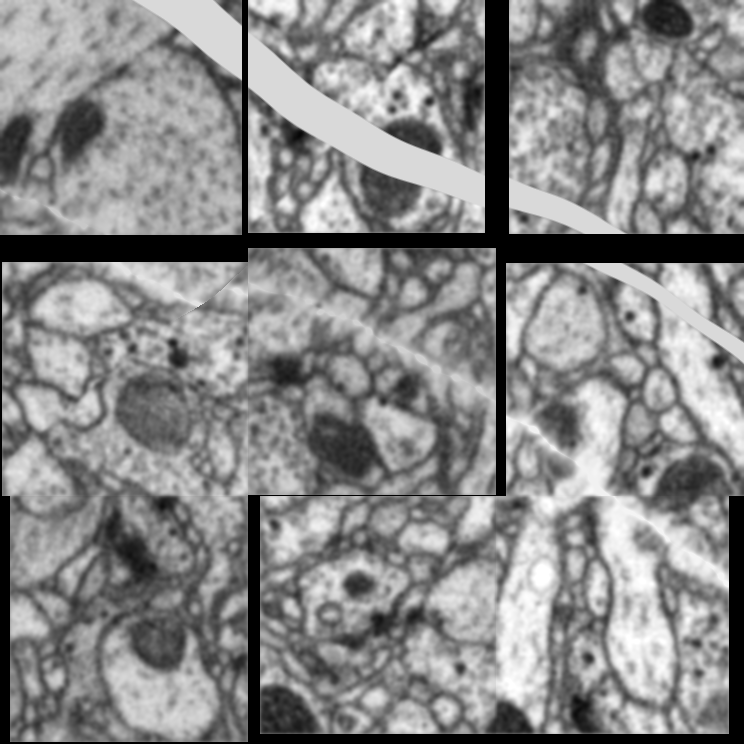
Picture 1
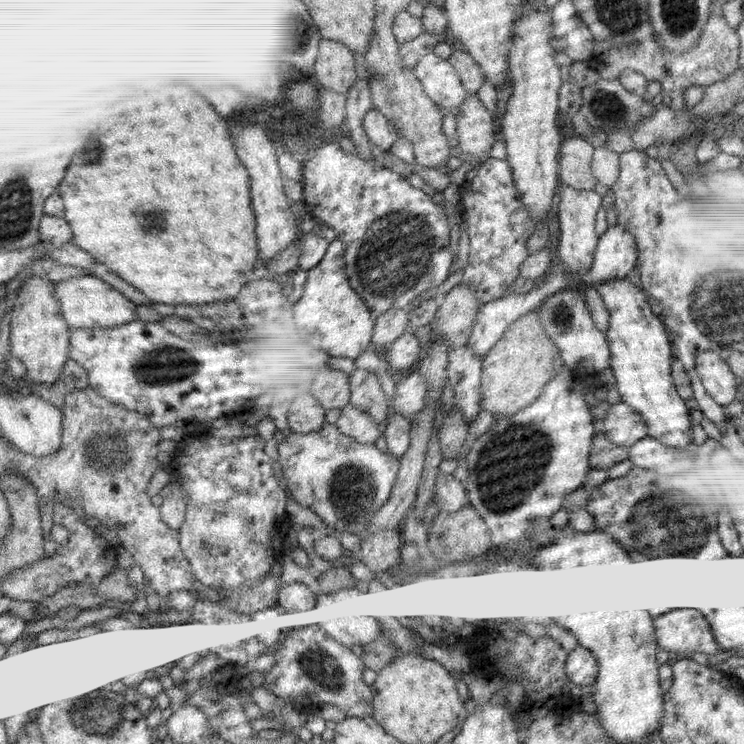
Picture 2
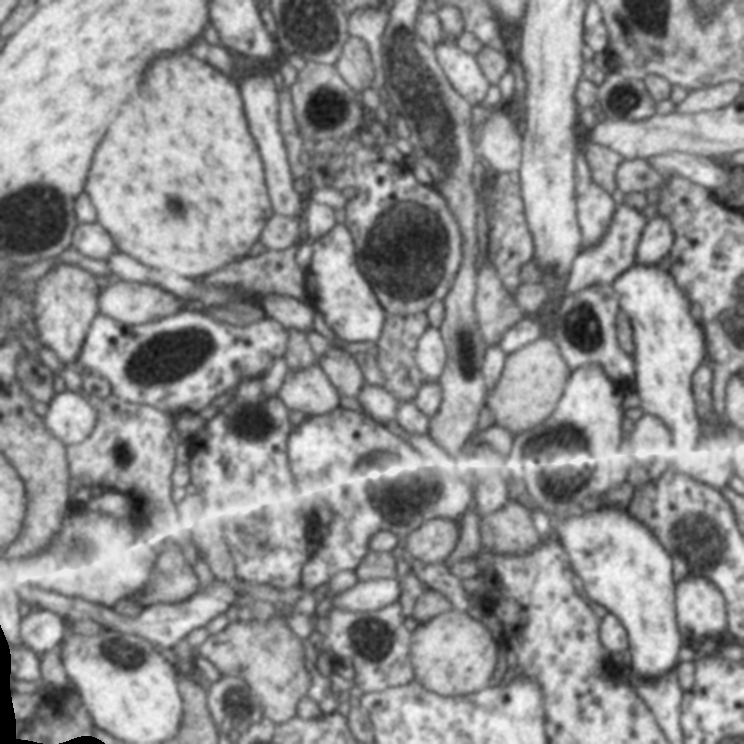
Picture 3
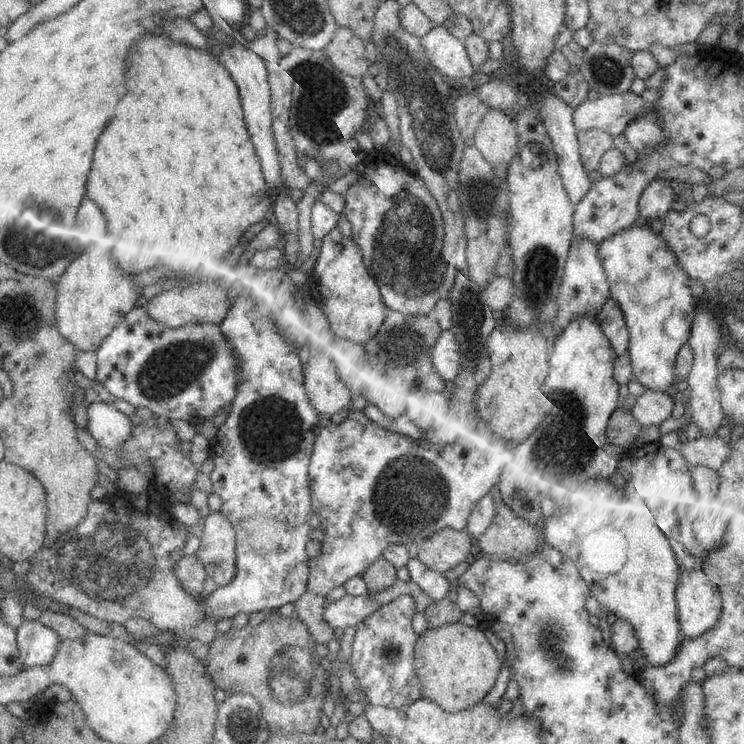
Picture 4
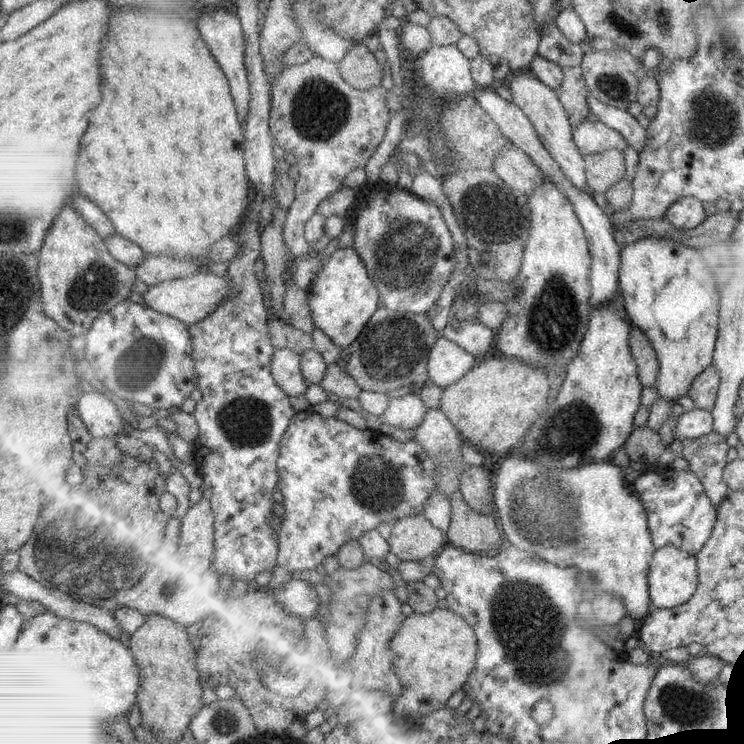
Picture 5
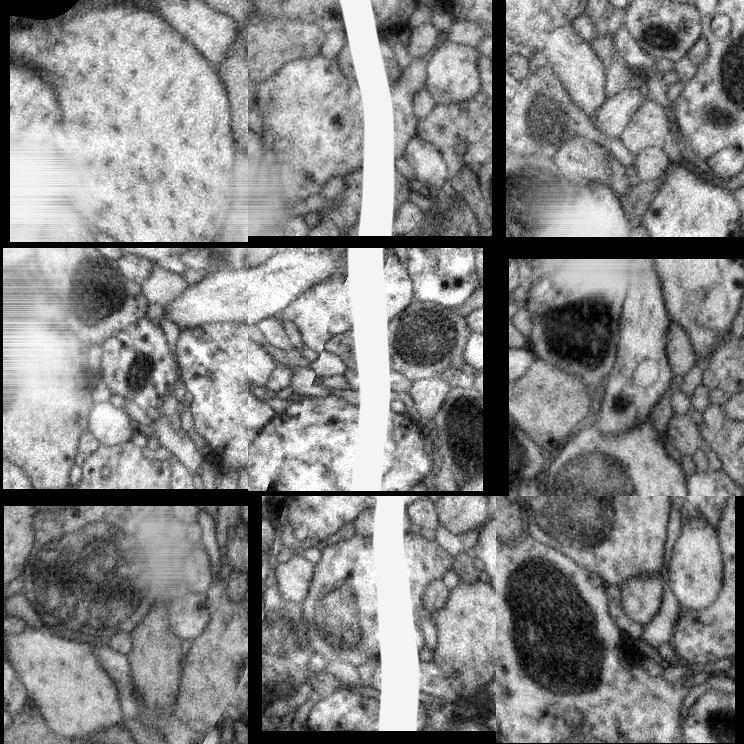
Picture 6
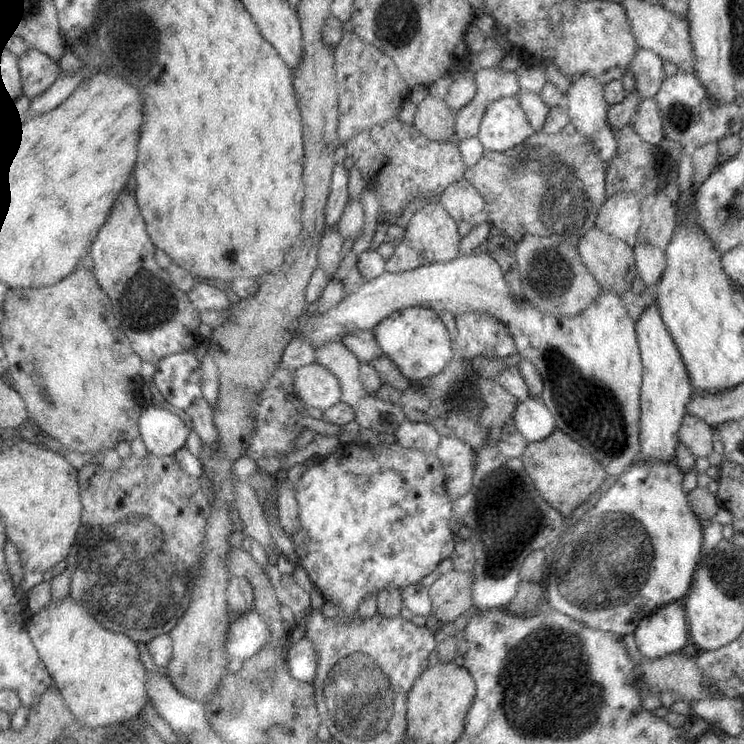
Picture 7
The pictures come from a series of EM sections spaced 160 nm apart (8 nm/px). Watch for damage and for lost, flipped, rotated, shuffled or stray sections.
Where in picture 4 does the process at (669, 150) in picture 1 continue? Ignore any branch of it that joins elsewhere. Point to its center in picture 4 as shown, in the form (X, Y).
(655, 202)

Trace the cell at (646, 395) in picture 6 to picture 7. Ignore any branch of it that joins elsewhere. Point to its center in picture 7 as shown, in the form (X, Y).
(667, 386)

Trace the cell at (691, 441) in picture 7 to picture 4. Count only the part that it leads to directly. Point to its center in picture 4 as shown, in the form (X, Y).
(609, 318)

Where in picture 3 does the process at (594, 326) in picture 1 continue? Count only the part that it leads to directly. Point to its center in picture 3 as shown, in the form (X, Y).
(533, 378)

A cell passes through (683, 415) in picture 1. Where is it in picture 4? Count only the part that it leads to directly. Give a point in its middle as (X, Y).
(711, 452)

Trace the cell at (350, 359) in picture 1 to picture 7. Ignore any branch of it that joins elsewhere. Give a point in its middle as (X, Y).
(317, 387)

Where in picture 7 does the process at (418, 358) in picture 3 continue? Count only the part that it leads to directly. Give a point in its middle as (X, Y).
(533, 421)

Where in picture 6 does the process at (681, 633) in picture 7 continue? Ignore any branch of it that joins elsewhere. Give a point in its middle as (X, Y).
(640, 598)

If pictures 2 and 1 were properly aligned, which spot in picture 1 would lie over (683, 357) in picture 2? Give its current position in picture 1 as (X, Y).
(732, 300)

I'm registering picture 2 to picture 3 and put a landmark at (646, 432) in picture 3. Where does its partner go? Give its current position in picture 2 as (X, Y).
(625, 420)

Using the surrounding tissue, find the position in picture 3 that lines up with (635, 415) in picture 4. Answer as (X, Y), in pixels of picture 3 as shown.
(647, 441)

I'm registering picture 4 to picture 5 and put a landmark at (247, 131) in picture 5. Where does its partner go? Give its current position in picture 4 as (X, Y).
(257, 136)

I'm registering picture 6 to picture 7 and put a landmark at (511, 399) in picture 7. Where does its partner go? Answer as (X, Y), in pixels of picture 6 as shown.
(473, 334)

